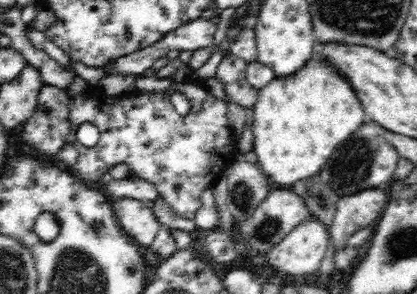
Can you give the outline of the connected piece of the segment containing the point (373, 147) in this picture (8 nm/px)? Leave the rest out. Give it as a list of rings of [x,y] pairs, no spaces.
[[[366,121],[335,149],[317,179],[325,183],[340,197],[360,191],[388,186],[394,180],[398,151],[383,136],[383,128],[374,121]]]

